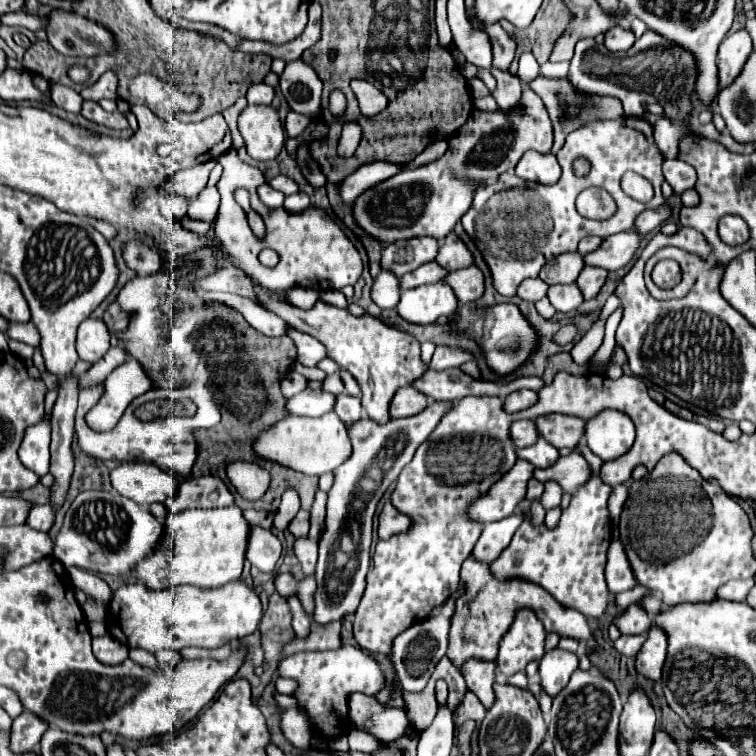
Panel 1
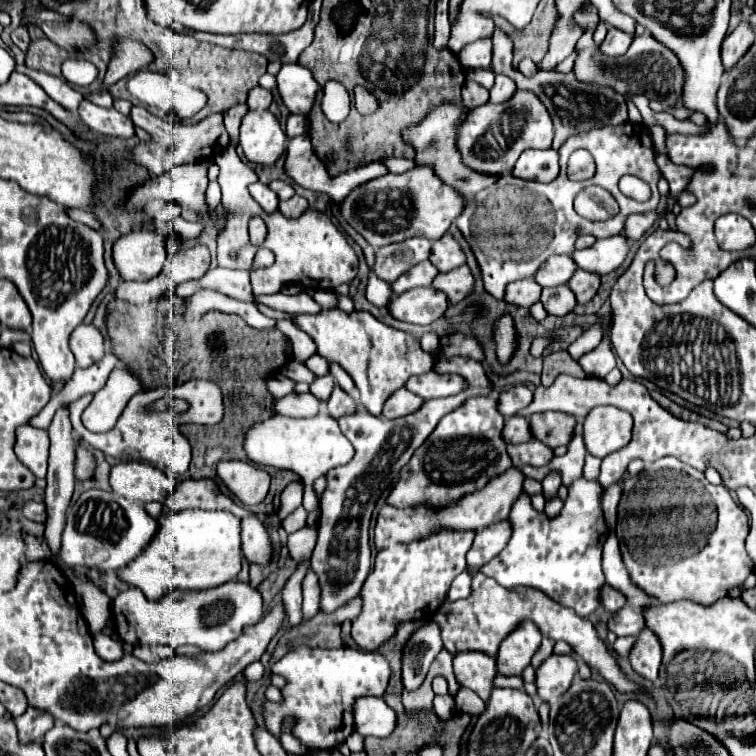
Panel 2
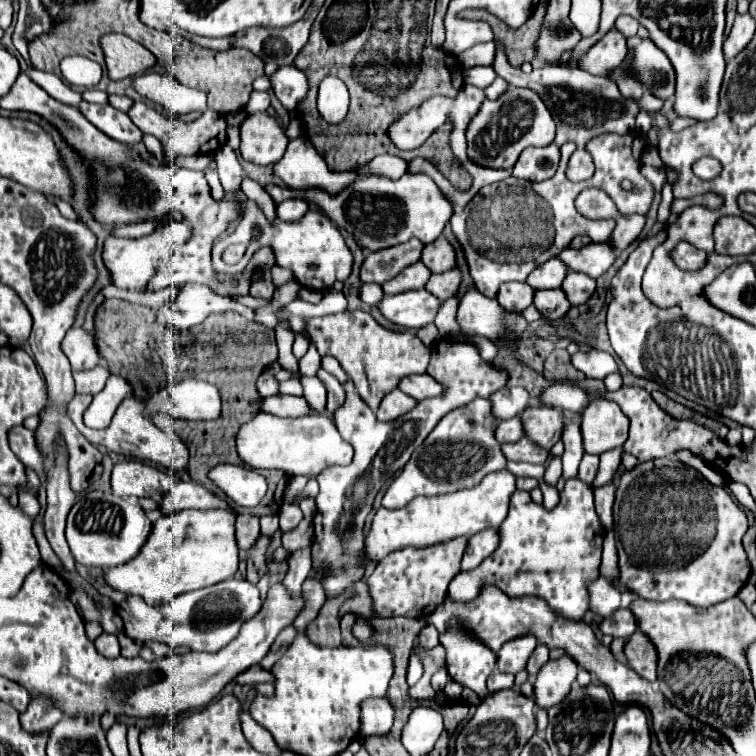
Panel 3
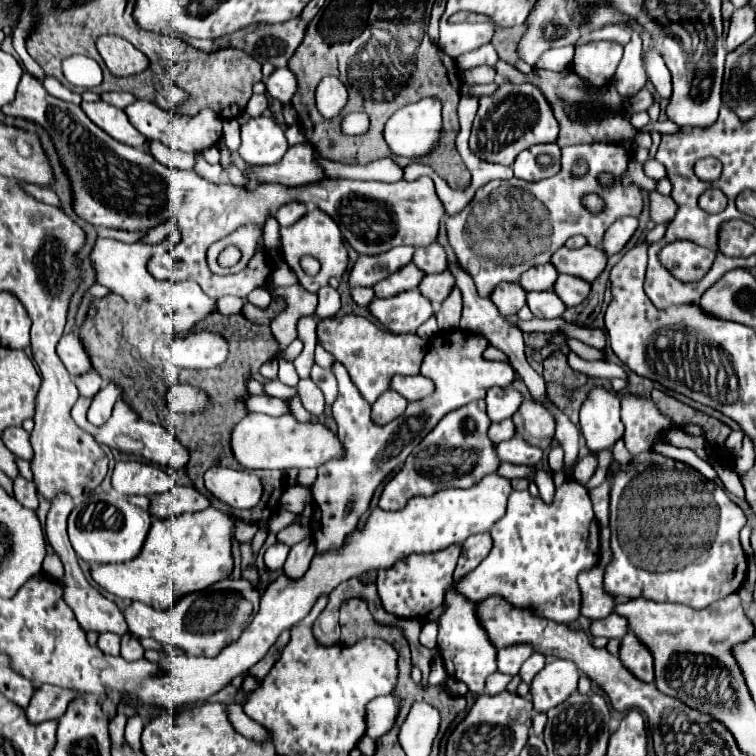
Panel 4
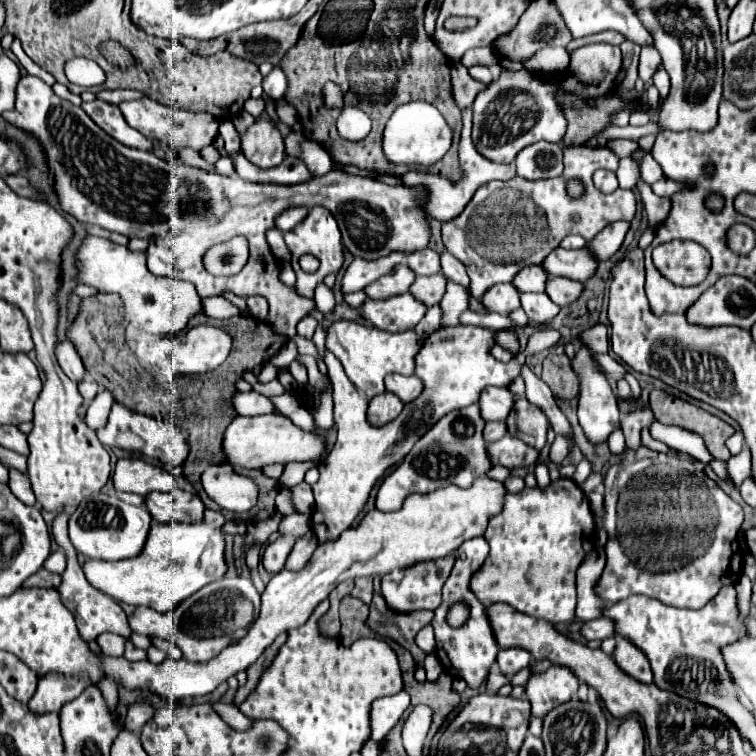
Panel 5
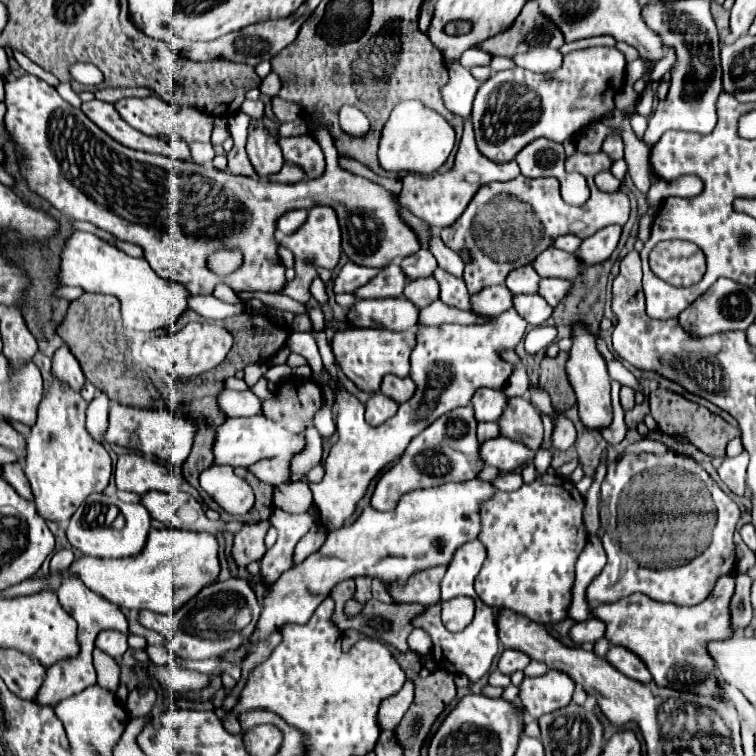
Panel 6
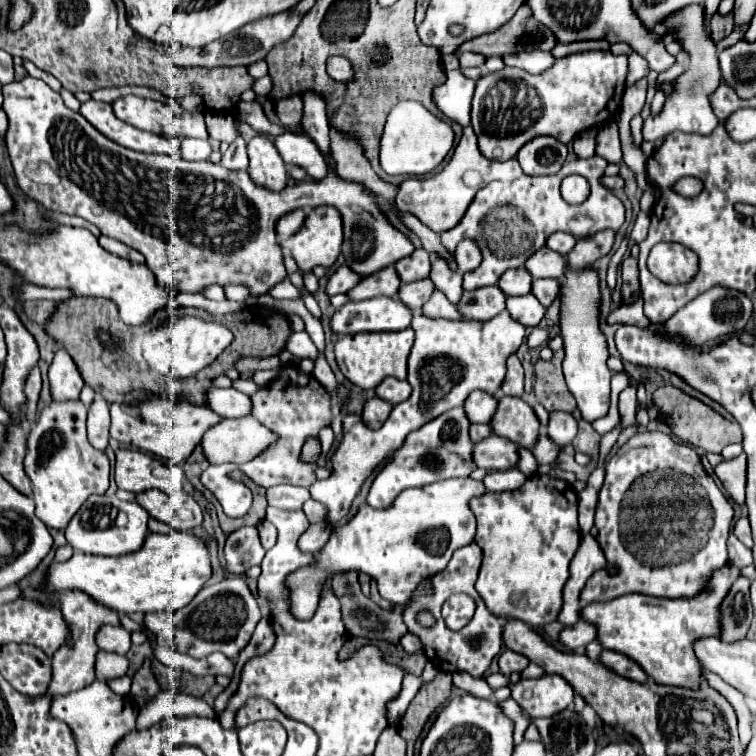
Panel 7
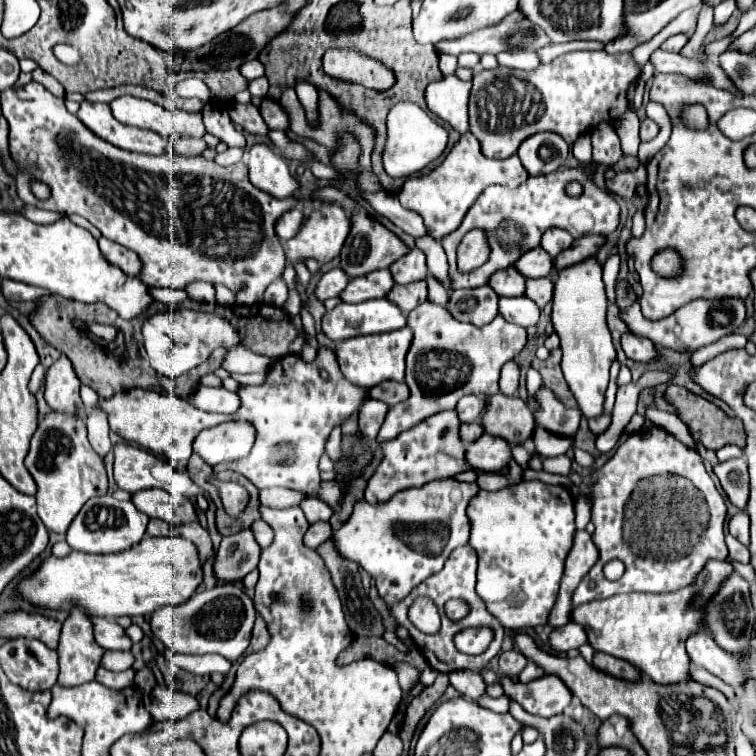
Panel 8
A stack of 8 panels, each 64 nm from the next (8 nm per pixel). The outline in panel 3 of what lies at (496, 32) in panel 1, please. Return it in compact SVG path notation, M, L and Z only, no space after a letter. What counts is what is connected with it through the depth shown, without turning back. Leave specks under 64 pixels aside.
M496 46L496 60L494 70L500 78L504 78L510 86L520 88L532 88L540 94L540 98L546 102L554 122L556 122L556 146L562 146L566 142L576 142L576 146L584 146L588 140L600 136L600 134L628 134L628 130L634 130L636 114L642 110L656 111L662 108L662 100L658 100L648 90L642 94L642 98L636 102L632 98L620 96L618 86L608 78L592 76L580 68L570 66L550 66L550 74L524 74L520 68L510 66L510 62L504 56L502 46Z

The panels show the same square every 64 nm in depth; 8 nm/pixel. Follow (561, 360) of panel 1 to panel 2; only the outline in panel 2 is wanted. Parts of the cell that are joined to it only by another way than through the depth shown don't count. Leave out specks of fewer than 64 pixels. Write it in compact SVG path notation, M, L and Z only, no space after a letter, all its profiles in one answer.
M566 350L552 352L550 356L544 358L542 384L544 384L544 386L550 386L550 384L556 380L556 376L560 376L560 374L572 374L572 376L584 378L582 368L572 360L572 356L570 356Z

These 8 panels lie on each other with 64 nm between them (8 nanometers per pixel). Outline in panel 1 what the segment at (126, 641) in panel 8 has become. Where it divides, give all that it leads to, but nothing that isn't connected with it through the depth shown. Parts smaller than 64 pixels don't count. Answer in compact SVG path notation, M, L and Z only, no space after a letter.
M96 636L92 640L92 648L94 648L94 656L108 666L120 664L128 658L128 648L122 642L116 642L116 638L112 636Z

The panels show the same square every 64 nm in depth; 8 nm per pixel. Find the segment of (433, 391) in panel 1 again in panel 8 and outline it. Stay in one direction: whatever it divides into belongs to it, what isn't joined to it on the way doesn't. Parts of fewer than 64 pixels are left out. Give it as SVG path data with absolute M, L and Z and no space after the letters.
M392 380L370 388L370 398L380 400L380 402L384 402L388 406L404 402L408 398L408 394L410 392L408 392L408 386L404 382L392 382Z

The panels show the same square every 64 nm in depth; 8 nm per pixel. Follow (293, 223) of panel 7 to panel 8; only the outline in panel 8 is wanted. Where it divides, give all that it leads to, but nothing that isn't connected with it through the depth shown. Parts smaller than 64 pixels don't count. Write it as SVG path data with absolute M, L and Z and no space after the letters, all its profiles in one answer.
M292 208L288 212L284 212L278 222L276 222L276 234L278 238L282 240L288 240L288 238L294 238L296 232L300 230L302 226L302 210L300 208Z

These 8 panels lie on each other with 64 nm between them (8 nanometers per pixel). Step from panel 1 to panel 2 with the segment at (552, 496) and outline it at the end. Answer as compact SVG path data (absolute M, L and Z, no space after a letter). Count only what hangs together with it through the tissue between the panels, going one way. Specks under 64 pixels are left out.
M550 470L548 476L542 480L542 488L544 488L544 496L554 496L556 490L560 486L560 470Z

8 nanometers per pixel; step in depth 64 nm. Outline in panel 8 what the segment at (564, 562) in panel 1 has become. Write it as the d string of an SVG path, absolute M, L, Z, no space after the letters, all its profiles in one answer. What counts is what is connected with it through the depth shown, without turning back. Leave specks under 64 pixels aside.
M538 480L534 482L518 482L518 484L508 484L500 490L480 490L468 504L468 520L472 522L472 534L470 534L470 540L468 544L476 550L478 554L478 582L476 582L476 594L486 602L488 610L502 622L502 626L506 630L524 630L524 628L534 628L538 624L546 624L546 618L548 618L548 612L556 600L556 594L558 594L558 584L560 584L560 578L562 578L562 570L564 570L564 558L566 554L570 552L572 548L572 538L574 538L574 532L576 532L576 526L574 526L574 500L570 496L570 492L564 488L564 486L548 486L548 484L542 484Z

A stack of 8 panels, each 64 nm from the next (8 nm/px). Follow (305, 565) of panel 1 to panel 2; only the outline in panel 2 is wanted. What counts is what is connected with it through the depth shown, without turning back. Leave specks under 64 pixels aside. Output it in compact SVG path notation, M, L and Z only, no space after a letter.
M304 526L302 530L288 534L288 552L294 560L302 560L302 558L310 558L312 548L316 544L316 530L312 526Z

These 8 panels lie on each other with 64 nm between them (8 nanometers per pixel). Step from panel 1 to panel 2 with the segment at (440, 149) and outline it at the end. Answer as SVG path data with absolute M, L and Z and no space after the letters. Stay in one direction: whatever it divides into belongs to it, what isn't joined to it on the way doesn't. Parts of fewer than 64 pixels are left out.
M380 158L380 162L384 162L384 166L388 166L388 172L400 174L415 167L414 160L406 158Z

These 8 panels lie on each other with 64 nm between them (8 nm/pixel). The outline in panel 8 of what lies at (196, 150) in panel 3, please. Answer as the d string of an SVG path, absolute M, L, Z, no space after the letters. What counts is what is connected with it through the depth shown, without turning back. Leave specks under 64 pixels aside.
M122 96L110 102L112 114L118 122L136 126L136 128L146 128L162 134L164 138L170 136L204 136L204 124L202 124L202 112L168 112L166 108L134 98L134 96Z

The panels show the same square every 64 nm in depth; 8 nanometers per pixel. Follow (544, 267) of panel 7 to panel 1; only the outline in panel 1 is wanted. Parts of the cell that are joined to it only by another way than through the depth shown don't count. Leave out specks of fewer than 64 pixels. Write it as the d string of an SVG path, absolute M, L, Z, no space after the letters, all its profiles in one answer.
M634 230L608 236L602 240L602 244L592 254L582 256L584 264L586 266L600 266L608 272L618 270L630 262L634 250L638 248L638 242L640 242L640 236Z

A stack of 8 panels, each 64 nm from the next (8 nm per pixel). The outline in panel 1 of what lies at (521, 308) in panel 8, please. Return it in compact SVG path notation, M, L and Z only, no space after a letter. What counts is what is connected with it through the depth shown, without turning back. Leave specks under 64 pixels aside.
M568 284L568 286L550 286L548 288L548 300L550 304L556 308L556 312L568 314L572 310L576 310L584 300L582 300L582 292L578 290L576 284Z

